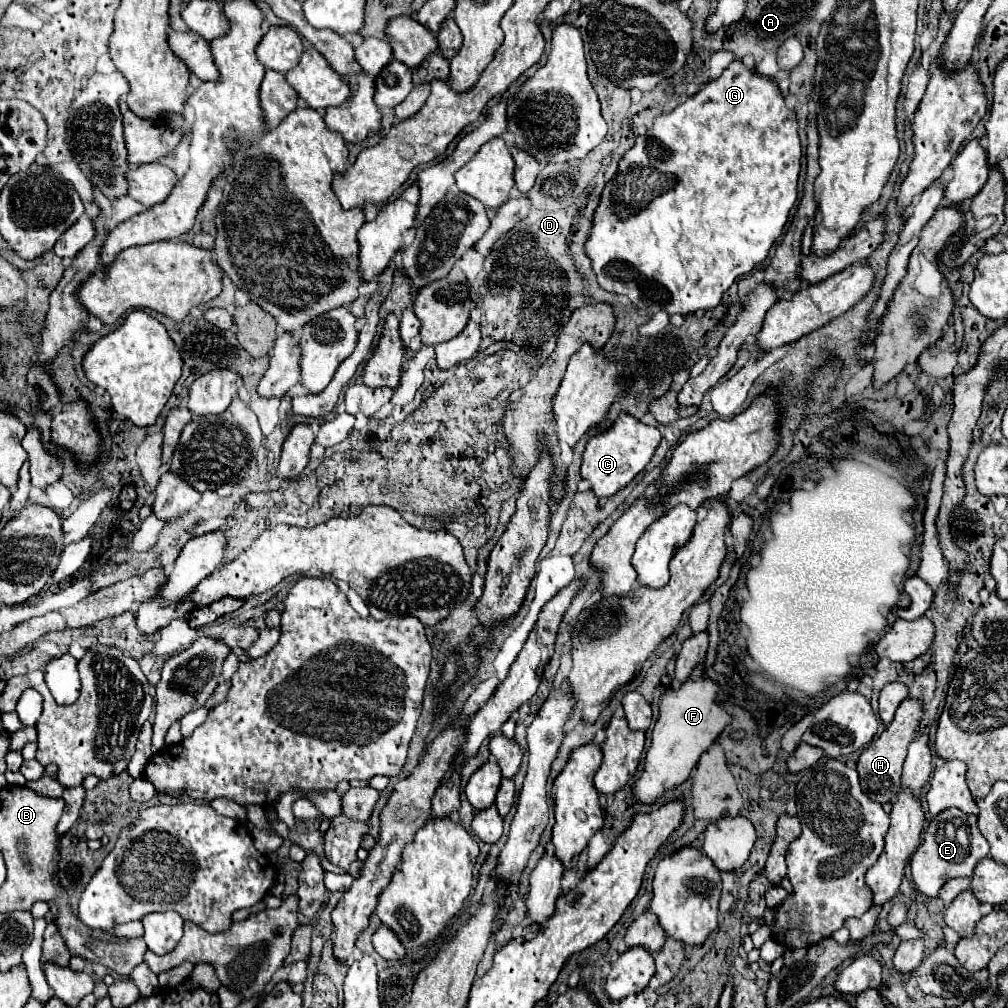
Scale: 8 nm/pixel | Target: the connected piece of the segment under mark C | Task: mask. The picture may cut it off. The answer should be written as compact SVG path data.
M622 414L618 422L612 424L612 430L592 436L586 444L586 450L582 454L582 466L580 476L590 482L596 496L606 498L624 488L638 472L644 470L644 466L650 462L654 450L658 448L662 436L658 428L644 426L630 414Z

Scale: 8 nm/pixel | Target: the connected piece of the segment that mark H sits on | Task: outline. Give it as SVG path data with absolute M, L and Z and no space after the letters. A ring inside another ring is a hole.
M906 698L902 700L902 704L896 710L894 720L886 726L886 730L874 740L870 742L864 752L858 758L858 774L860 774L860 784L862 790L876 802L884 804L884 802L894 802L898 792L902 790L900 784L900 776L902 776L902 764L906 760L906 752L910 746L910 740L914 740L914 732L918 732L920 720L924 714L924 704L918 698Z

